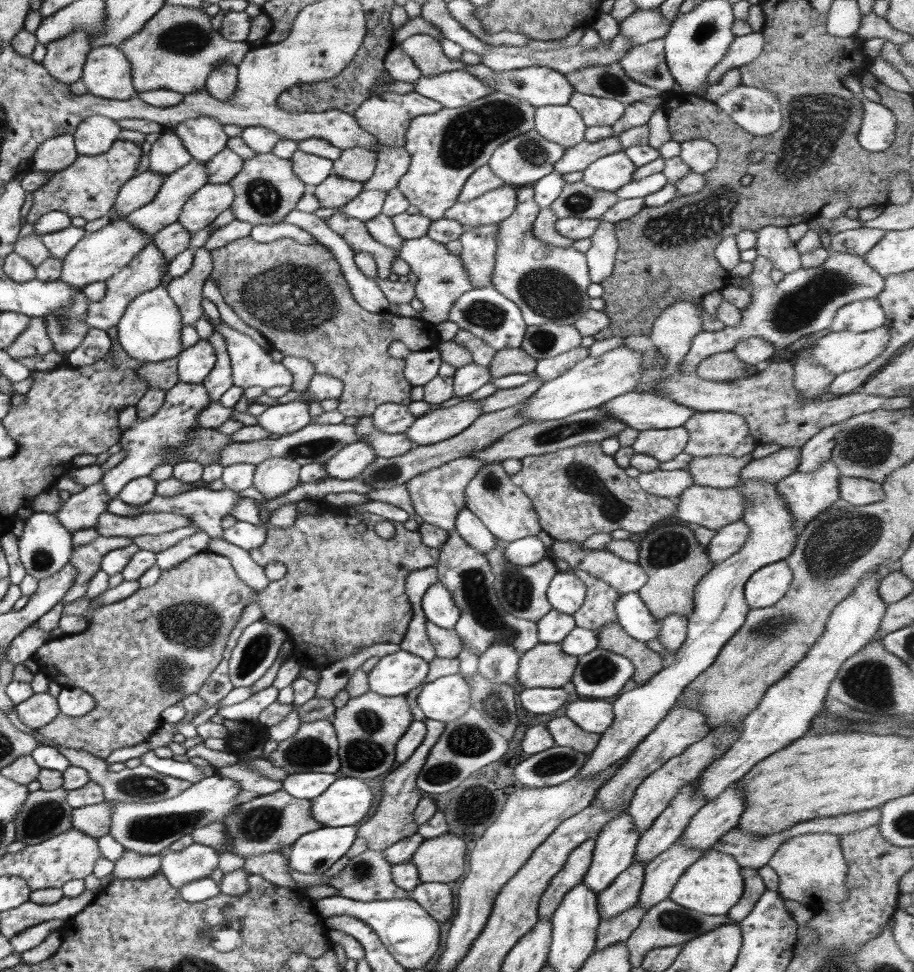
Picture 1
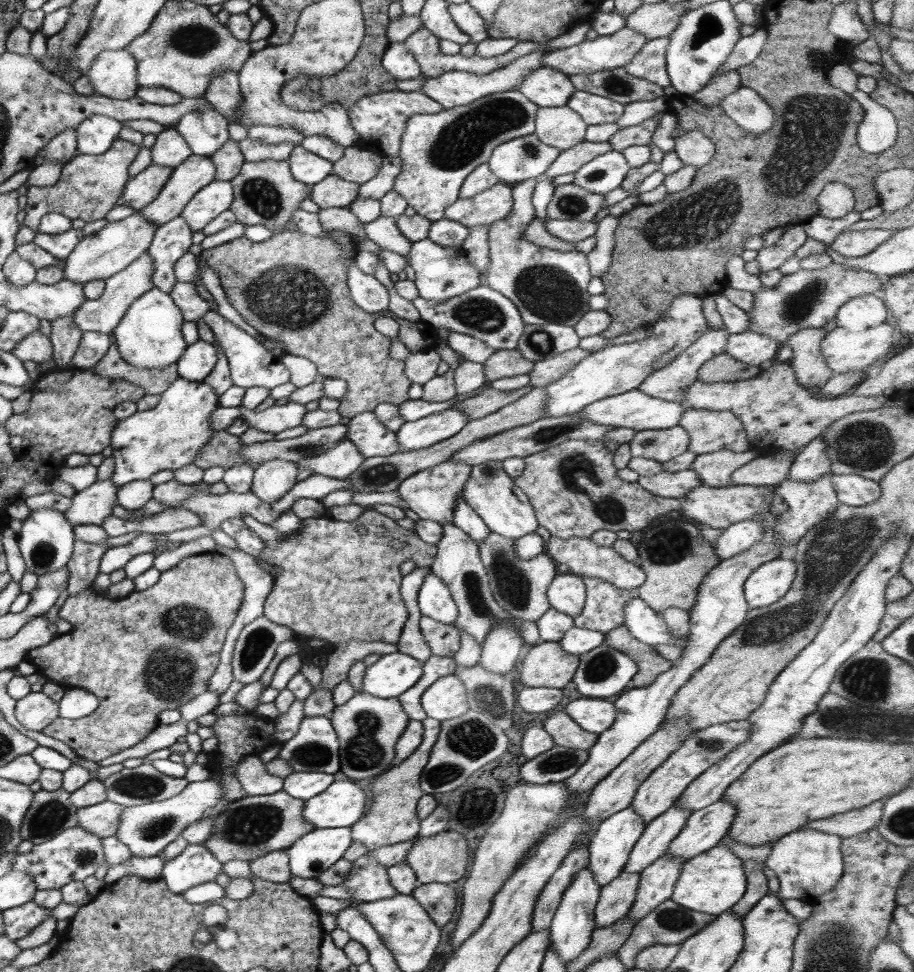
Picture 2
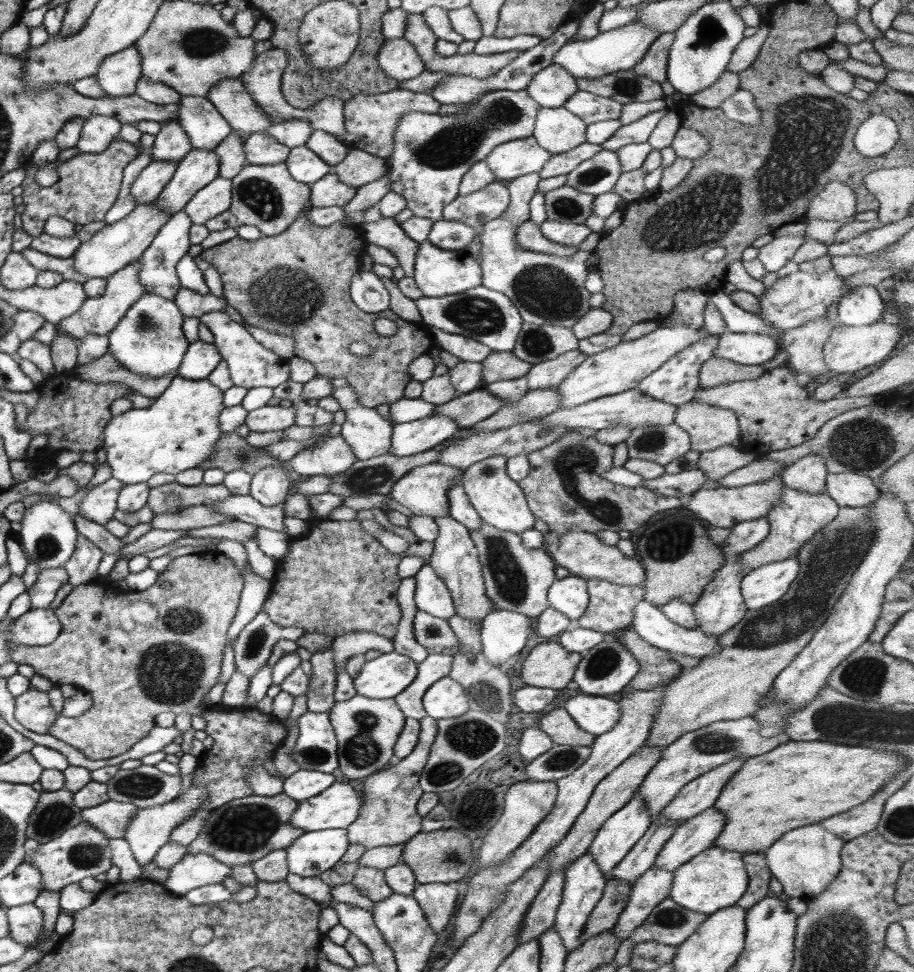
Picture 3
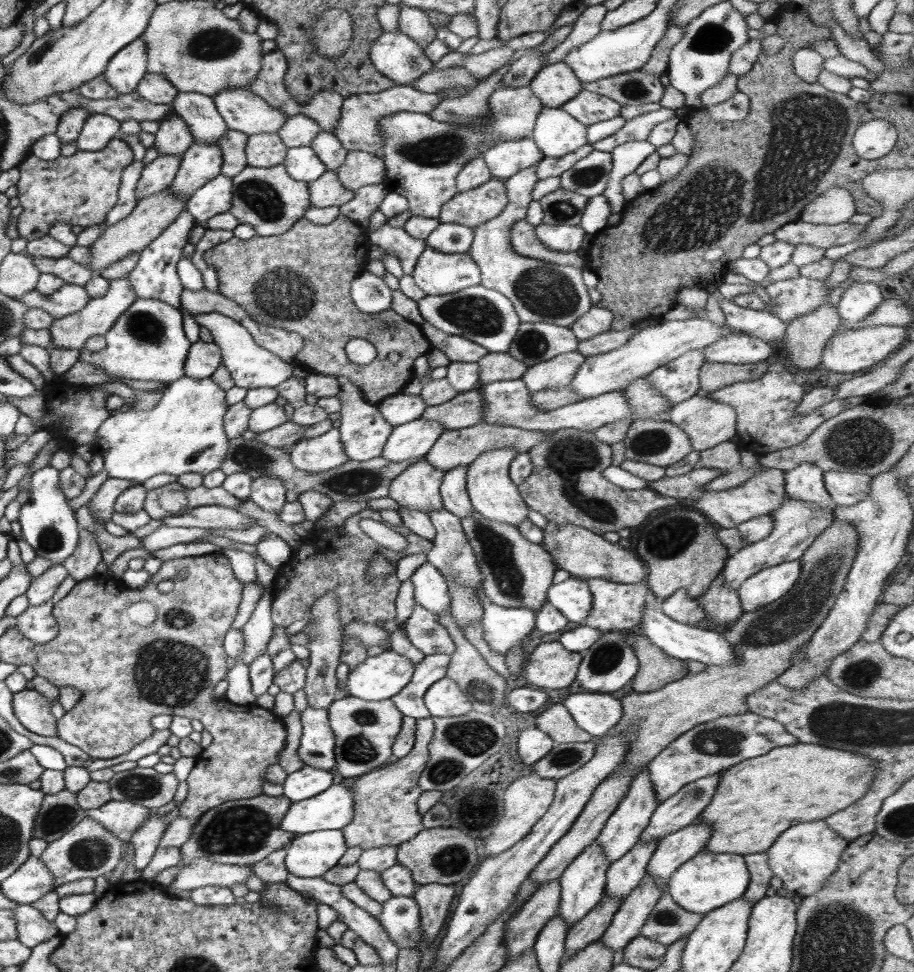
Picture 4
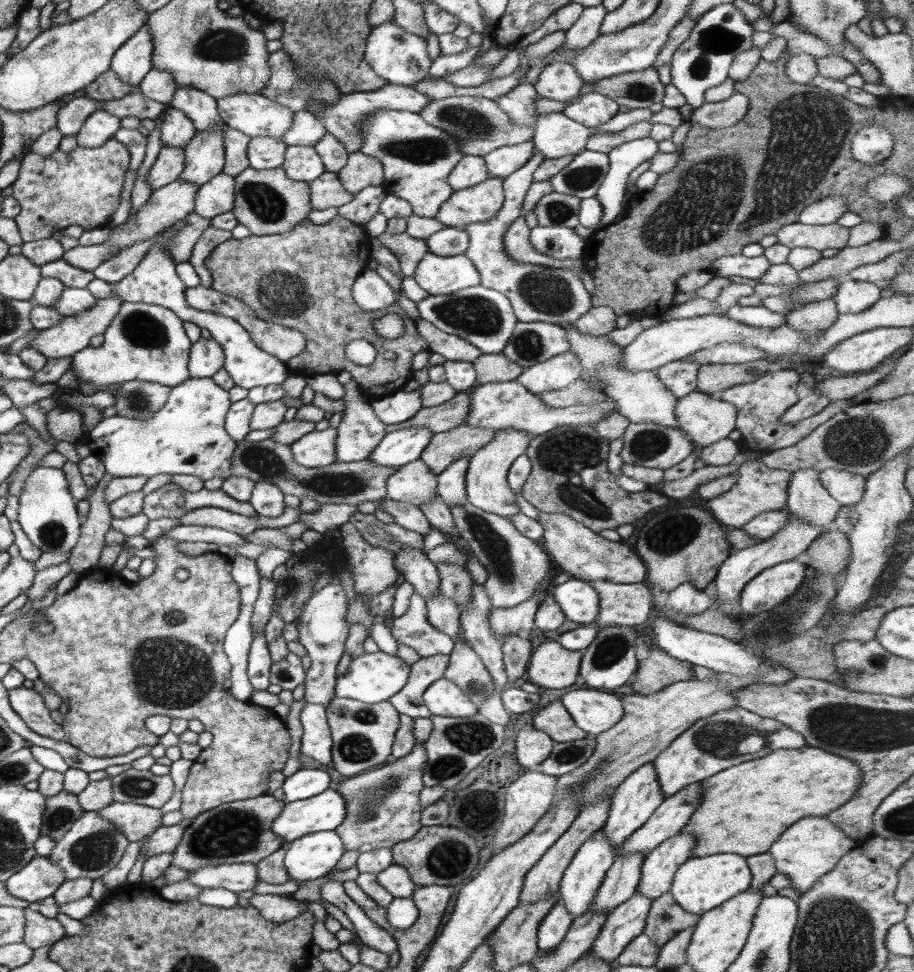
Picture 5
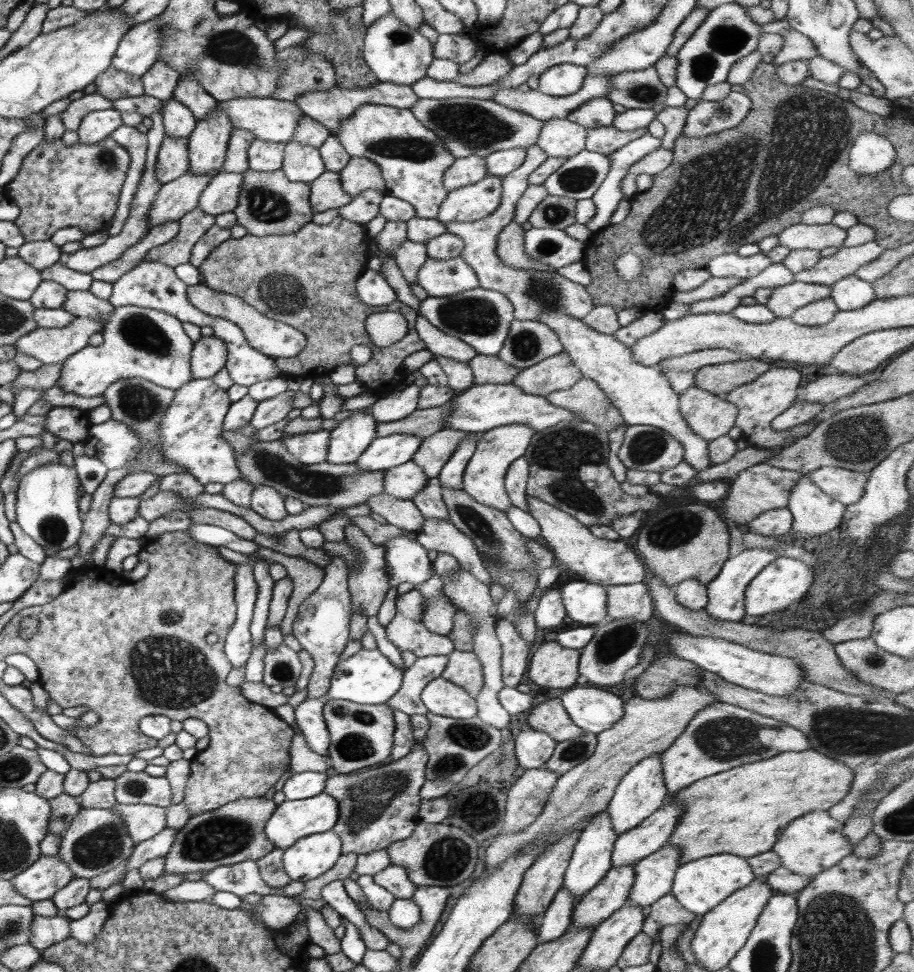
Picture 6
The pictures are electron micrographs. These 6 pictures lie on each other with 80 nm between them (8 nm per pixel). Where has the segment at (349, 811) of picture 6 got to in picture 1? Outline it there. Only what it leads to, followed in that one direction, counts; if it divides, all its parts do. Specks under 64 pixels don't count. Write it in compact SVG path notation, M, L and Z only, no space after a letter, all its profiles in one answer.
M424 720L427 734L420 747L408 758L404 764L400 765L394 772L388 774L382 783L382 801L378 804L378 810L364 824L357 826L358 838L366 838L367 848L374 851L381 851L392 846L395 842L408 838L417 833L418 824L414 820L414 811L416 811L418 802L423 793L416 788L416 777L428 759L428 754L438 738L444 732L446 724L437 720Z

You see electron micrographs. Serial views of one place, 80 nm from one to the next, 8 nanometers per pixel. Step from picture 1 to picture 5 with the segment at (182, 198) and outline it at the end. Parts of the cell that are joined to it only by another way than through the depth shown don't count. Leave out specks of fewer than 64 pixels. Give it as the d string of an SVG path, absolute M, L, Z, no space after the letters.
M226 124L220 129L195 131L192 140L185 146L185 165L178 179L192 184L206 184L213 176L223 172L225 165L224 131Z

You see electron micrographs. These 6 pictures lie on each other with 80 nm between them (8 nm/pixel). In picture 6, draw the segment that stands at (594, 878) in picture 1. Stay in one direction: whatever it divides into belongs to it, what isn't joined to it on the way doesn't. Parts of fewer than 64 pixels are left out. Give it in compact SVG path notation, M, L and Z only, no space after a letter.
M660 755L652 756L646 760L640 760L622 778L619 786L616 788L614 797L608 804L606 812L610 815L613 831L616 831L617 836L623 832L628 832L634 827L638 827L644 819L647 819L652 813L660 809L666 804L666 786L664 778L662 778L662 762L660 762Z

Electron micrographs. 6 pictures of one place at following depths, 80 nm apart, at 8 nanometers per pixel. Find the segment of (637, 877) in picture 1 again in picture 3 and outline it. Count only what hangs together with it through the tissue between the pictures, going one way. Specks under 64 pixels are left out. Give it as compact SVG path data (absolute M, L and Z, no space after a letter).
M618 879L607 881L603 895L586 921L581 940L588 940L613 928L619 914L628 904L632 885L629 882L618 881Z

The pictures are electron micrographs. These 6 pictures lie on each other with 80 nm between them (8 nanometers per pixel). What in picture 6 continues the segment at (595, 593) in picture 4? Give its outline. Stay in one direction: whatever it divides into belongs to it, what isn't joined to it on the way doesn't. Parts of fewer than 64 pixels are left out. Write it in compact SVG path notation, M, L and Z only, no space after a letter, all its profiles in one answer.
M646 583L610 584L603 587L607 596L607 619L632 617L638 623L646 623L649 618L652 618L655 606Z

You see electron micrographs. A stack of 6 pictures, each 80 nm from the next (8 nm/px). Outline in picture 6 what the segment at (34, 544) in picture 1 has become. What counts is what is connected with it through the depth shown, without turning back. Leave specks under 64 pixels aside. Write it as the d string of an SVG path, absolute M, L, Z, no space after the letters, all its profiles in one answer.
M60 461L40 465L20 477L15 492L17 496L16 522L27 536L32 537L44 548L46 555L54 555L59 550L66 550L66 548L76 545L83 532L83 514L79 510L80 485L75 469L60 463Z

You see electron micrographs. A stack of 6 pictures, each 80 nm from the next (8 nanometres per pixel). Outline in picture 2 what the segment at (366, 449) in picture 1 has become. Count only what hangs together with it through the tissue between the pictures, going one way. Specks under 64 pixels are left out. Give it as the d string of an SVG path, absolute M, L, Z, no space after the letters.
M342 439L332 450L318 456L304 457L297 465L313 474L323 474L330 478L346 479L365 461L360 449L350 440Z

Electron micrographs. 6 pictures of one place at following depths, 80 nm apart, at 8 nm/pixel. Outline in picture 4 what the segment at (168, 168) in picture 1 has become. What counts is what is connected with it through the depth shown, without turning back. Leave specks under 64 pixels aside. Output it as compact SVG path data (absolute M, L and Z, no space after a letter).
M172 114L160 121L153 146L159 154L181 155L194 140L187 122L182 117Z

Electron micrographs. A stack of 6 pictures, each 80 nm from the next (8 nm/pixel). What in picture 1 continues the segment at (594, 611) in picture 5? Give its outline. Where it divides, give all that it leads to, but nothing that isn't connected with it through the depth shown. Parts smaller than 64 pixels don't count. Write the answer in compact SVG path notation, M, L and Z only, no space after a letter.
M560 571L550 581L547 599L553 609L573 615L584 602L586 585L573 572Z

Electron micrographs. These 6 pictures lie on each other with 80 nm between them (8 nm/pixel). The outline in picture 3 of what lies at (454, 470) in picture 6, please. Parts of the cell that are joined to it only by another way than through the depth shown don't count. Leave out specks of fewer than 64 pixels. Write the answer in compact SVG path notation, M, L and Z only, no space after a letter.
M462 481L452 483L447 490L449 502L449 515L460 522L464 528L470 531L477 531L482 528L482 518L476 509L470 504L465 490L462 488Z

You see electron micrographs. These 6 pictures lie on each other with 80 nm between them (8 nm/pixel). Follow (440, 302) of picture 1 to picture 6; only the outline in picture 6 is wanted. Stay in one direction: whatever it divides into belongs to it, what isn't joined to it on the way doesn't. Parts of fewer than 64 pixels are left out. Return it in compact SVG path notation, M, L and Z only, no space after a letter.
M460 256L444 261L427 257L416 275L416 283L429 297L454 296L479 288L474 269Z

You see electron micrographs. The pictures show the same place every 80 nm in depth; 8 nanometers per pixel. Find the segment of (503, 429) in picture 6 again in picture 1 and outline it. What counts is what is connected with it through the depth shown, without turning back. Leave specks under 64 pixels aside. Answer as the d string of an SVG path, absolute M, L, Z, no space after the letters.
M500 462L482 465L476 476L469 480L465 488L465 507L478 516L480 522L496 539L507 543L525 536L537 535L541 530L532 501L511 481L511 476L504 472Z

